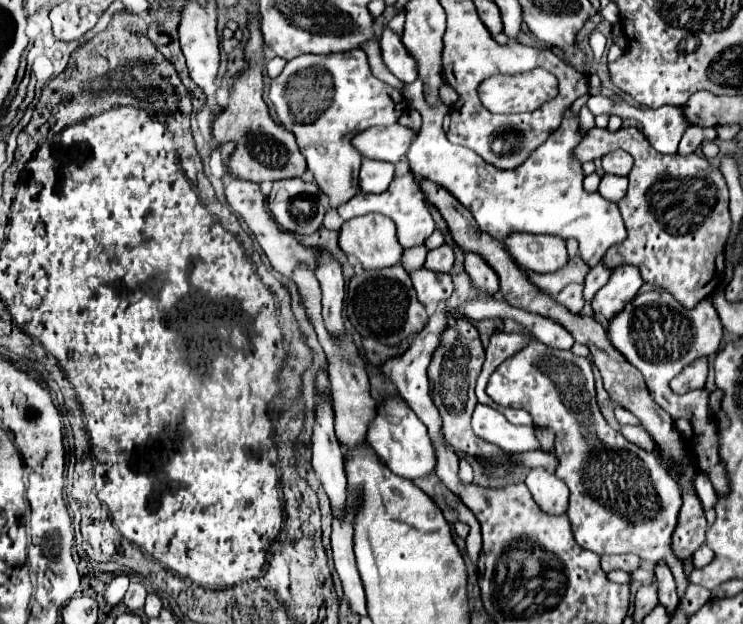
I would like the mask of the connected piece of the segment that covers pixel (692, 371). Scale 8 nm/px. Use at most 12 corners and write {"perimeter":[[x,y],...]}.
{"perimeter":[[699,358],[671,380],[675,394],[703,388],[709,372],[707,358]]}

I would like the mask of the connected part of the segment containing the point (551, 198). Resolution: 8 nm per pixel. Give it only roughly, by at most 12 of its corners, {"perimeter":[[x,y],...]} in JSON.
{"perimeter":[[427,106],[407,152],[495,240],[579,242],[589,268],[625,240],[617,204],[583,190],[571,112],[515,170],[495,170],[443,134]]}

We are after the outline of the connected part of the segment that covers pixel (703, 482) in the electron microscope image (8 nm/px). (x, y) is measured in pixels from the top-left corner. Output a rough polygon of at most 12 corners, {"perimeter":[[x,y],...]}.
{"perimeter":[[697,474],[695,490],[705,511],[717,496],[706,474]]}

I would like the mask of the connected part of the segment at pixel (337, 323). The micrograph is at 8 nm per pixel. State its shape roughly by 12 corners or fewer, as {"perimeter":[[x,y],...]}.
{"perimeter":[[323,248],[315,276],[323,292],[323,322],[347,334],[341,316],[345,280]]}

